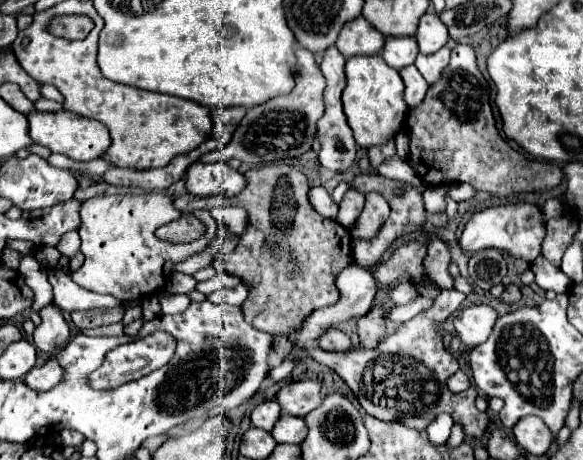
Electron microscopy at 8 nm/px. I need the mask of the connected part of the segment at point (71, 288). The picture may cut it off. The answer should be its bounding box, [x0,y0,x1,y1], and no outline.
[48,267,120,311]

